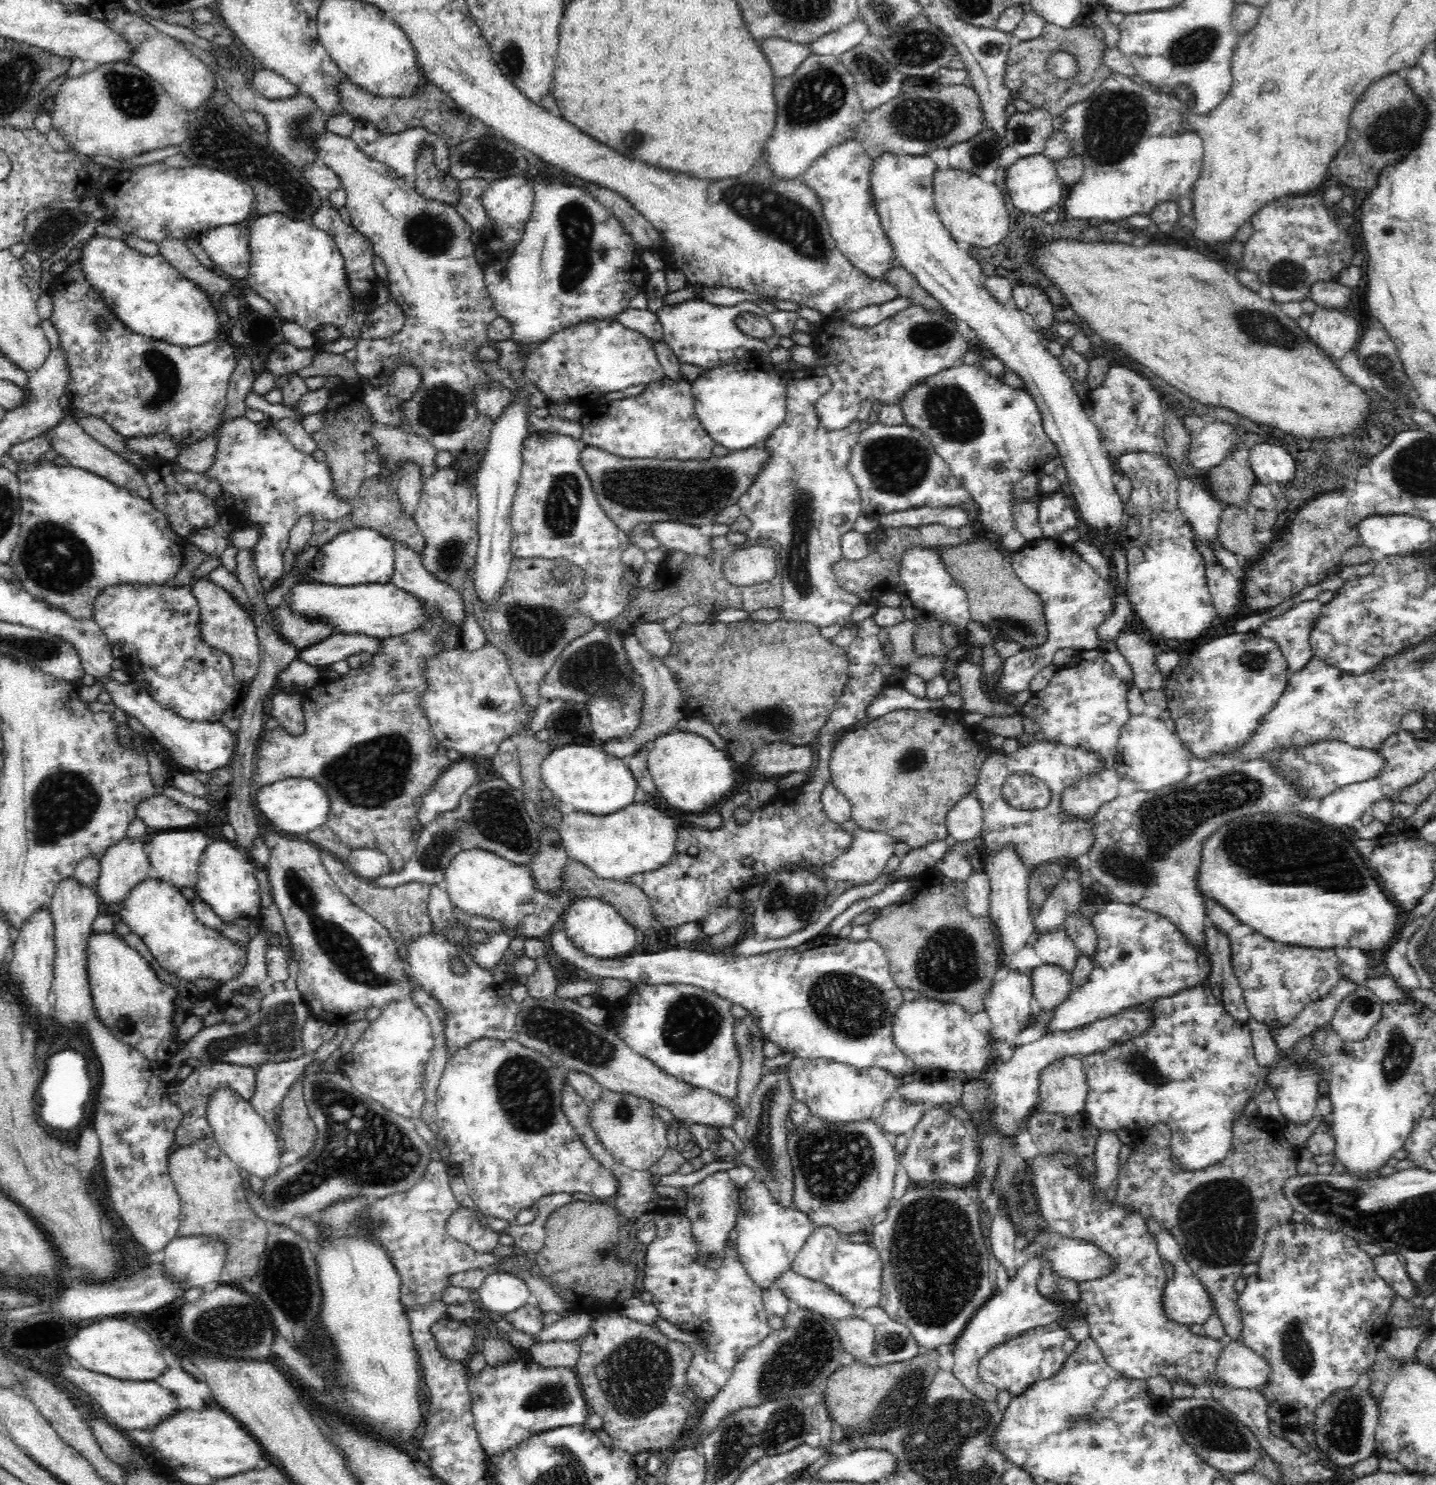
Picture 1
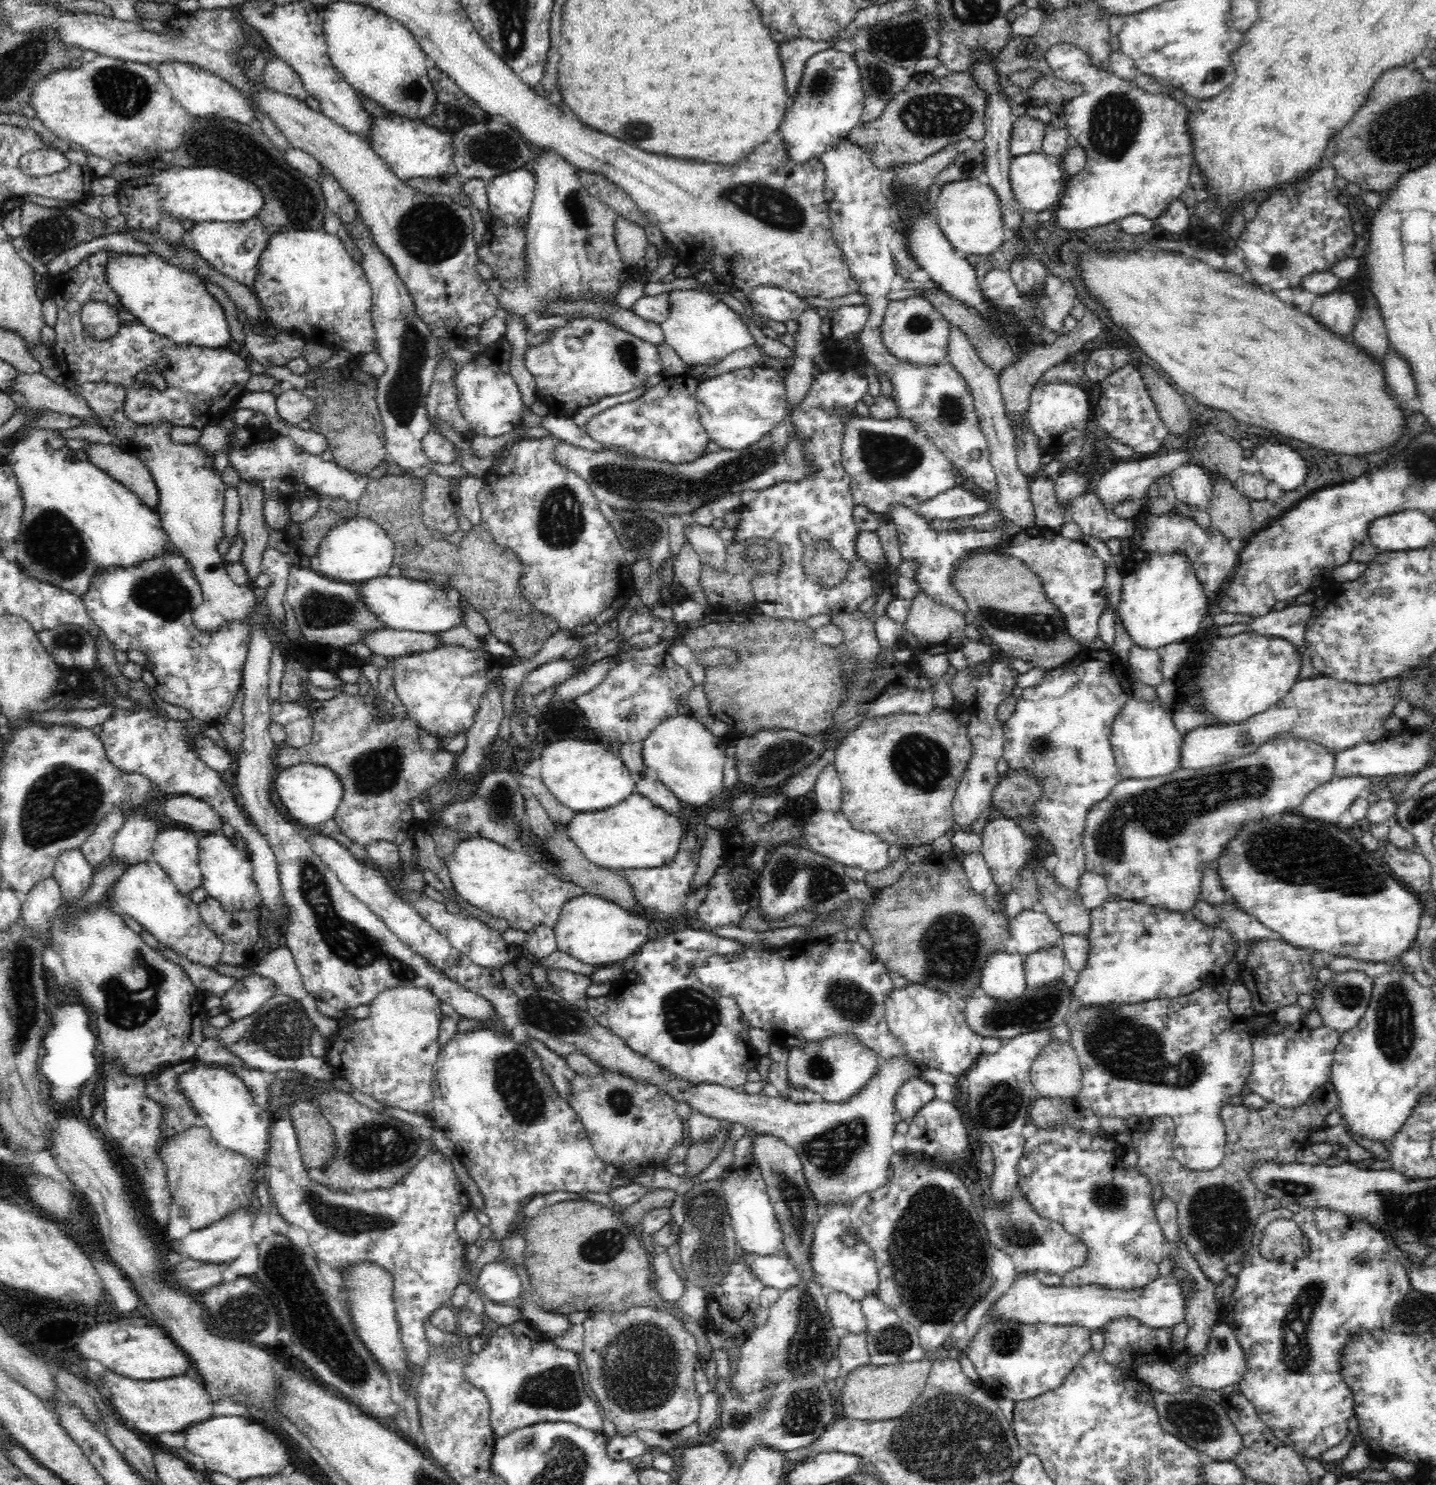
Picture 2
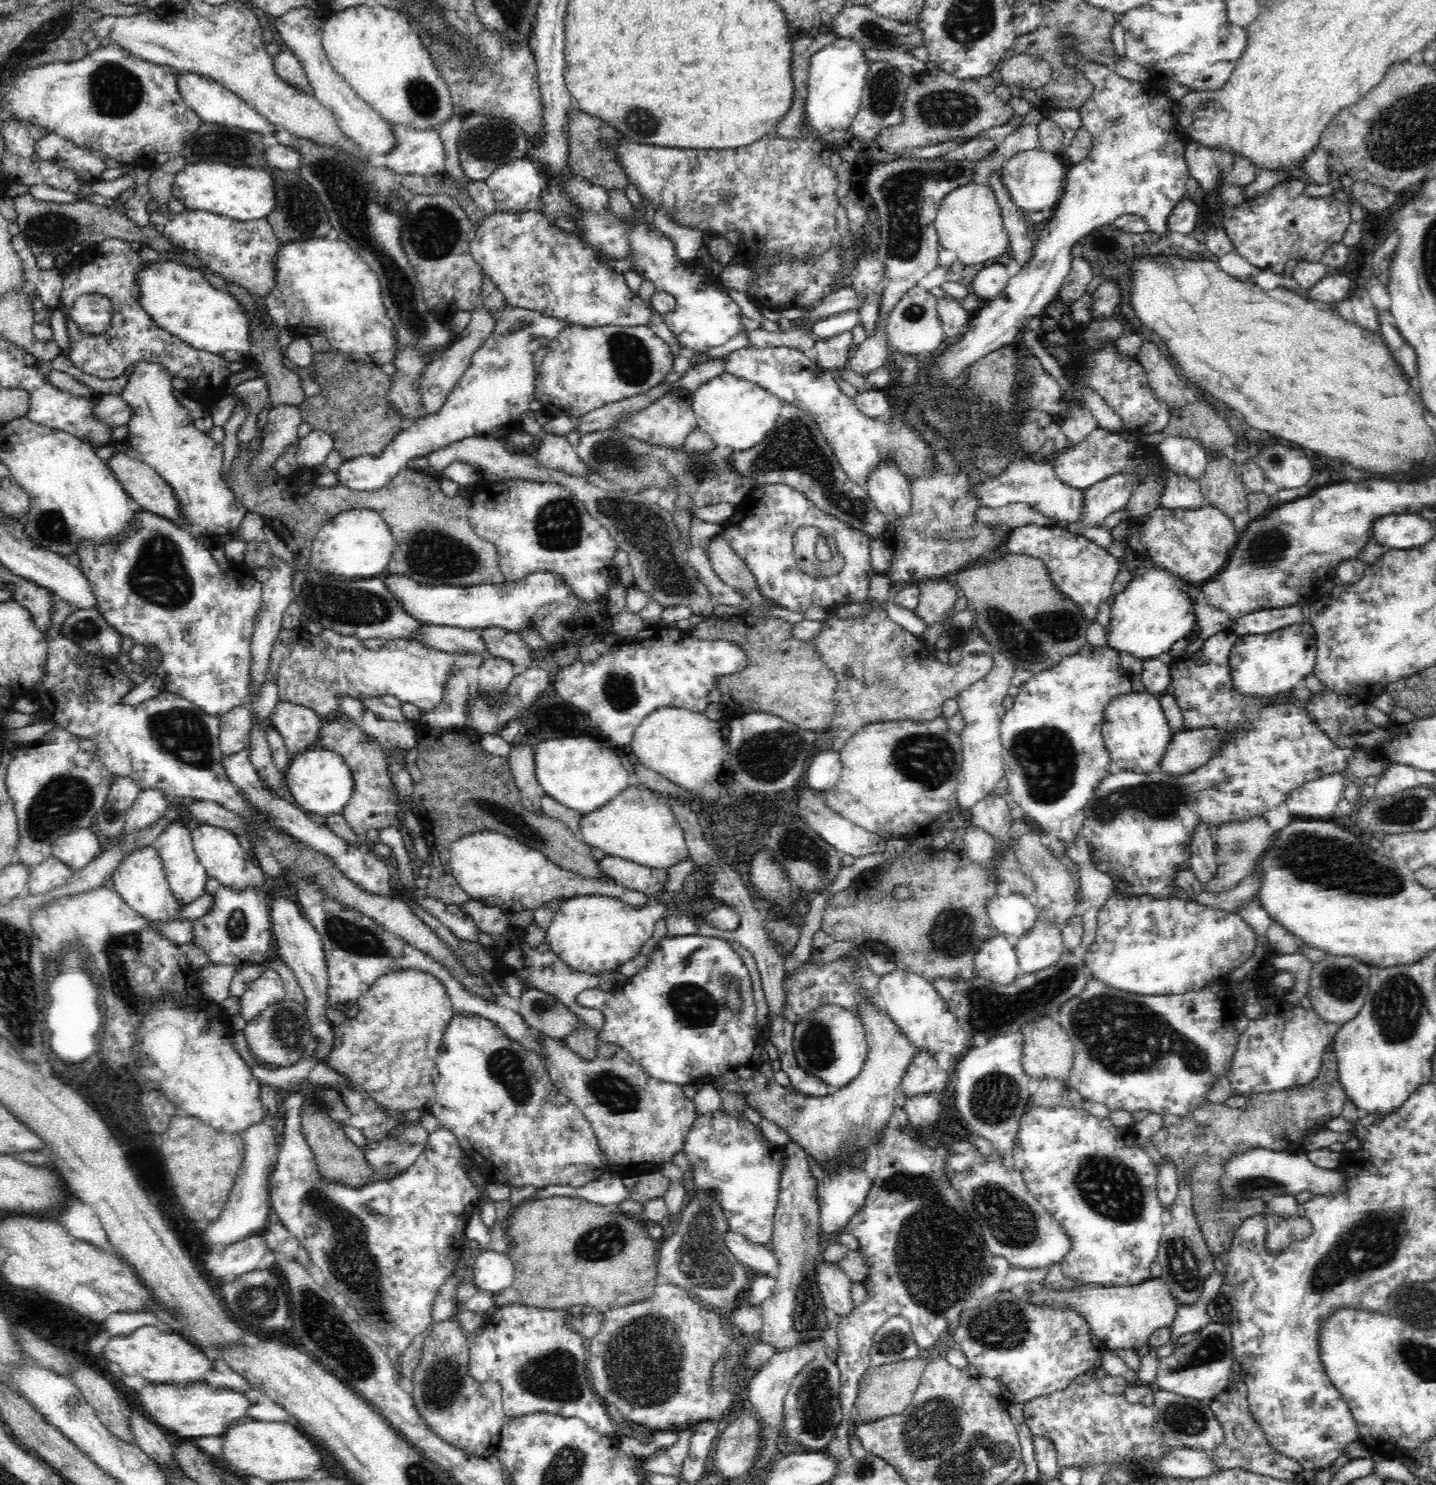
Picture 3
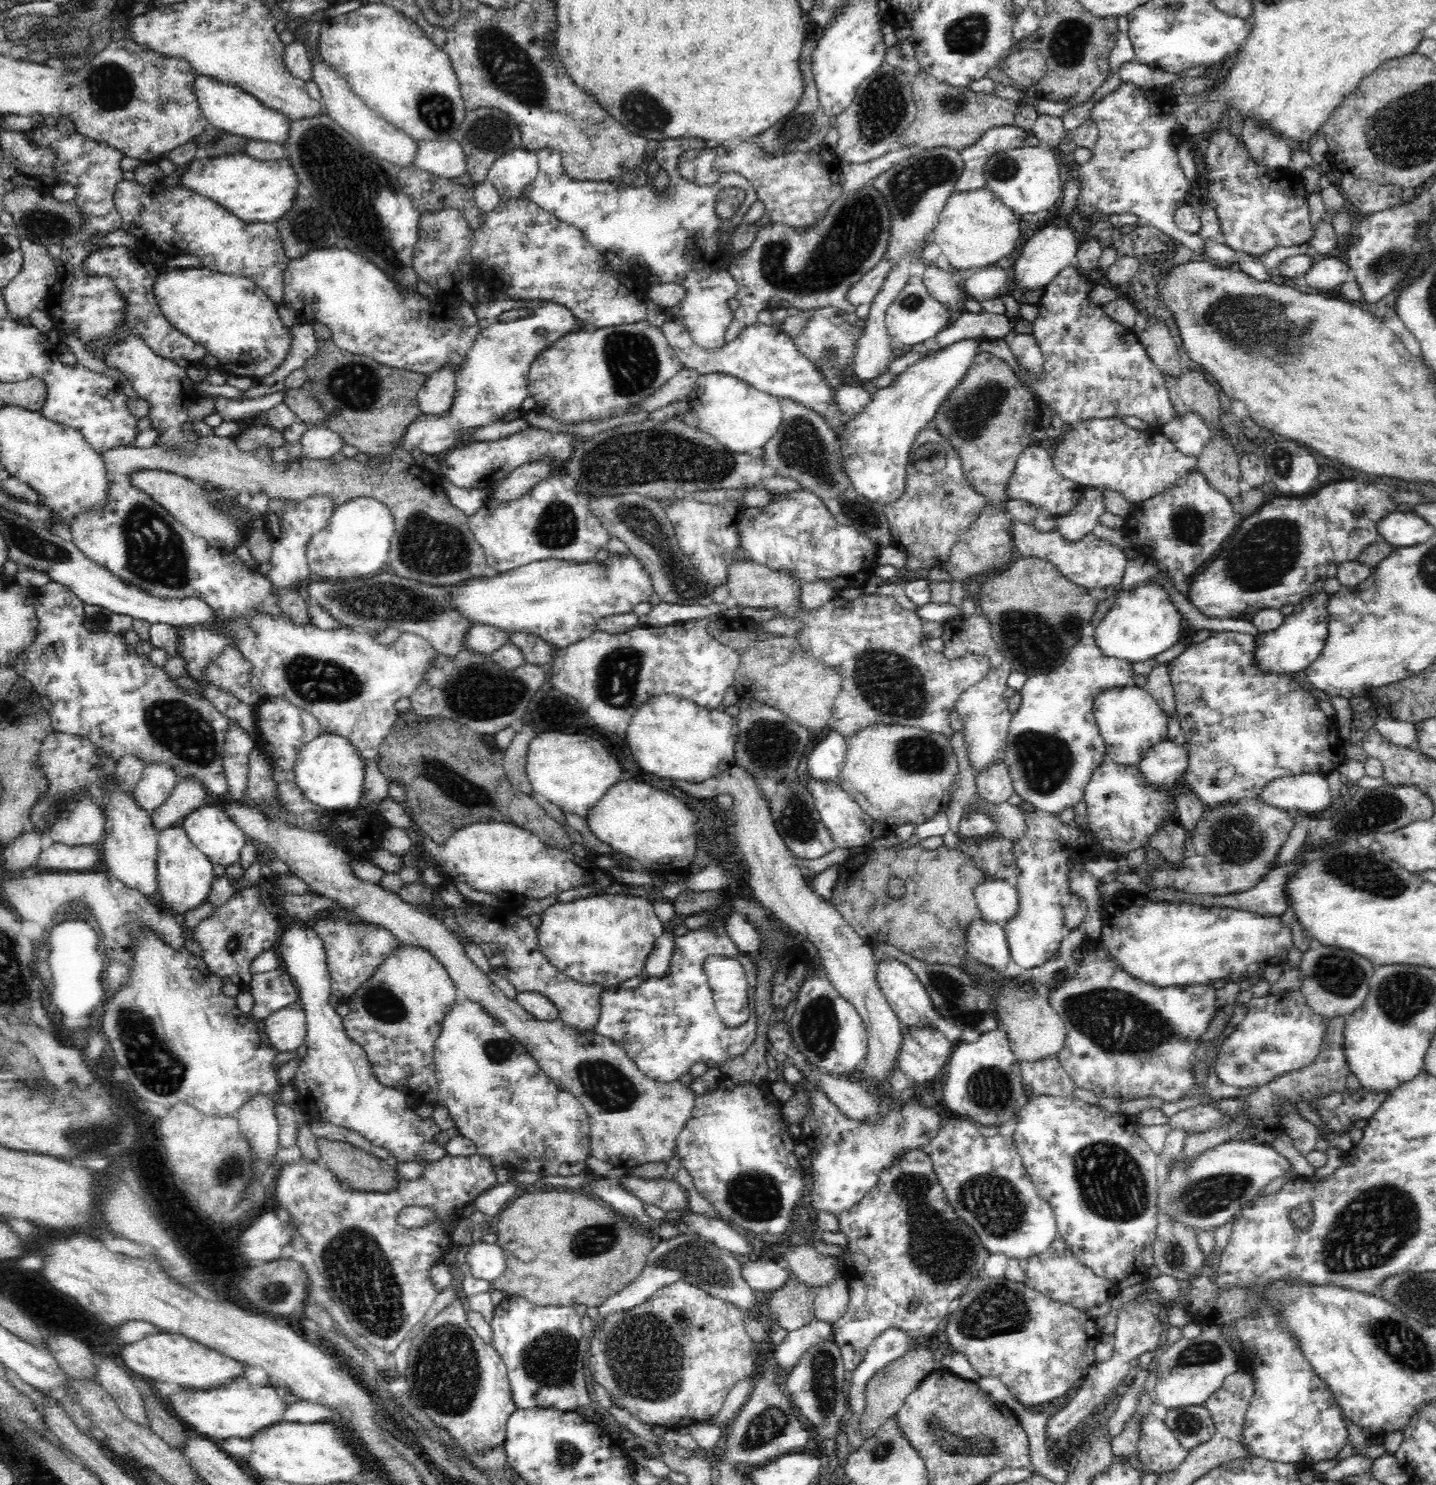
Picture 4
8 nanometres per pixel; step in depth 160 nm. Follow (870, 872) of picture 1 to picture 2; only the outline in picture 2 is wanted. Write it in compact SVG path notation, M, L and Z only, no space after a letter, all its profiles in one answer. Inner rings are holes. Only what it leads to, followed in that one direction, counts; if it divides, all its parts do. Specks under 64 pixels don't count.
M812 810L806 816L802 841L812 850L819 854L827 855L828 858L835 859L836 862L843 863L844 866L858 866L867 872L878 872L888 866L889 843L883 838L873 833L866 833L856 830L852 824L848 823L840 810Z

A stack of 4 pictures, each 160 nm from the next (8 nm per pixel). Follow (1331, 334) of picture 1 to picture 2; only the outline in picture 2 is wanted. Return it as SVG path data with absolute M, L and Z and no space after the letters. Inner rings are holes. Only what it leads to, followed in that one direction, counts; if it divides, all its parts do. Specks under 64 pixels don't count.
M1332 291L1318 296L1309 314L1324 327L1330 327L1336 335L1346 336L1352 333L1358 312L1356 300L1350 292Z

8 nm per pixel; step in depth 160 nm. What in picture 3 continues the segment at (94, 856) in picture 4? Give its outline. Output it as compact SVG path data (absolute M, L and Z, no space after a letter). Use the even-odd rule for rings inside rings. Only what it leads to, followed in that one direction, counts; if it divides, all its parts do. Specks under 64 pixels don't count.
M50 854L44 862L36 864L30 870L28 880L29 896L49 896L56 890L64 887L66 882L72 878L74 867L66 866L63 862Z

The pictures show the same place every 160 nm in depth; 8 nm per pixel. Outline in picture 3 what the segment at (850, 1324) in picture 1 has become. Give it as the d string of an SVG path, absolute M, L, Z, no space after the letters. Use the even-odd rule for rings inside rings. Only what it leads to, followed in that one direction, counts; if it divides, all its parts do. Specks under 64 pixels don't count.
M823 1262L817 1267L817 1282L823 1306L841 1319L852 1312L857 1302L851 1296L851 1281L834 1263Z

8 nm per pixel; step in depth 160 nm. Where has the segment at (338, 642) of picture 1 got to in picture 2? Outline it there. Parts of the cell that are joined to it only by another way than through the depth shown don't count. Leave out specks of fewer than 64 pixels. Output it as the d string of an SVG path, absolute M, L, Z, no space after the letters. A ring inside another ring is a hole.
M382 628L370 636L362 637L359 642L366 644L371 654L406 655L426 652L440 646L437 633L414 632Z

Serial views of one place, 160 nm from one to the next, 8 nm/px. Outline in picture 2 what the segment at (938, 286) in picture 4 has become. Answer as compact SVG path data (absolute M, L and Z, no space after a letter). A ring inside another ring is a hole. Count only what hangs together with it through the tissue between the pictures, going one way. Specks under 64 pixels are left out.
M950 326L948 358L950 364L956 367L960 376L968 383L972 393L973 406L976 408L980 422L980 430L988 441L990 462L996 473L998 499L996 508L1001 510L1004 518L1023 529L1037 528L1036 517L1033 516L1032 501L1029 498L1028 477L1017 465L1015 434L1000 390L998 378L977 358L977 351L972 347L968 336L964 335L959 326Z

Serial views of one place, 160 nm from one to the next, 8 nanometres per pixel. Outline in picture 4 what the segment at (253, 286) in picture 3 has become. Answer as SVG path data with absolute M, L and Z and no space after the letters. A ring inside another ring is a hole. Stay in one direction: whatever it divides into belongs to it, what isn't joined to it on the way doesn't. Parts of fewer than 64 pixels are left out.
M126 179L116 185L115 205L121 216L121 228L131 235L151 240L156 248L173 256L198 256L208 270L247 275L273 302L281 302L284 274L291 259L284 250L282 235L275 223L246 222L190 187L140 186Z

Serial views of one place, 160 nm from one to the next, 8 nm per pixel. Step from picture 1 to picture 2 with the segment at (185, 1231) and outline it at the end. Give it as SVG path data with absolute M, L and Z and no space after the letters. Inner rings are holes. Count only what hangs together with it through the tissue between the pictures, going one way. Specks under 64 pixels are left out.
M192 1124L164 1139L162 1160L166 1178L170 1182L173 1201L170 1212L188 1220L192 1230L201 1230L241 1205L247 1205L245 1187L252 1180L255 1161L246 1154L220 1146L203 1124Z

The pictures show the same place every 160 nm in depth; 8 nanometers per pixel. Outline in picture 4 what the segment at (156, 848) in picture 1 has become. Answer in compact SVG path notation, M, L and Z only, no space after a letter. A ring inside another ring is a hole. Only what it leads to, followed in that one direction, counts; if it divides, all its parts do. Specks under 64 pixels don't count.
M173 826L160 831L156 865L160 870L160 894L162 900L178 914L197 908L208 898L212 888L212 866L214 863L192 844L182 827Z

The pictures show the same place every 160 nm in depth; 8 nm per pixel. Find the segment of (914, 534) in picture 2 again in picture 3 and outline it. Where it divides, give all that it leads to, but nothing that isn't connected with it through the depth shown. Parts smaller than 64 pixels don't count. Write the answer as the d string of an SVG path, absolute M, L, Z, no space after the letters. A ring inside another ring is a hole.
M894 457L876 463L868 472L865 492L887 516L905 516L911 506L911 488Z

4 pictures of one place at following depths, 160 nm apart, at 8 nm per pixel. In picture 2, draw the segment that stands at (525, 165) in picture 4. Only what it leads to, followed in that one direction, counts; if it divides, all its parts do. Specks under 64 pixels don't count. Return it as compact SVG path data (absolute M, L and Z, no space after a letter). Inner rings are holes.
M526 167L491 178L487 182L487 218L503 219L508 225L526 223L534 200L535 188L535 174Z

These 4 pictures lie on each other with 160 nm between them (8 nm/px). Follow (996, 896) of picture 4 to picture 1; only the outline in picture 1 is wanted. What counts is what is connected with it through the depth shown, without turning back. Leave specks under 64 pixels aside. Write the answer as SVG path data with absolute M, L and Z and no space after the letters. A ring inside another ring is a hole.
M1058 928L1044 936L1032 934L1029 943L1044 962L1056 962L1058 966L1064 966L1068 974L1072 974L1073 963L1079 952L1066 929Z

